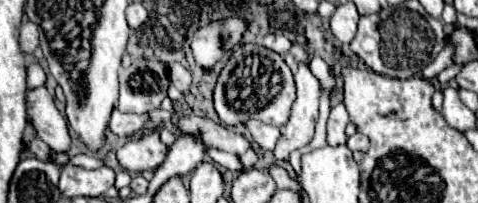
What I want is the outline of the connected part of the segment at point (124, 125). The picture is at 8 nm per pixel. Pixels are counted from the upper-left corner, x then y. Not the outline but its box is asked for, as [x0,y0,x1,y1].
[109,109,147,137]

